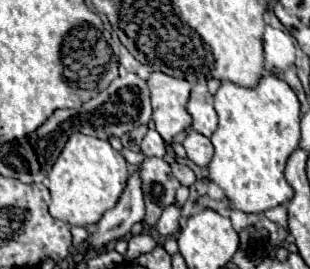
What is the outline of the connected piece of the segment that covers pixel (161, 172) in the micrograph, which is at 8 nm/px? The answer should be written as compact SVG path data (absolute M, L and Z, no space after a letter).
M146 158L138 170L142 176L142 192L146 202L144 224L156 226L160 214L176 202L180 182L172 176L170 164L166 164L162 158Z

